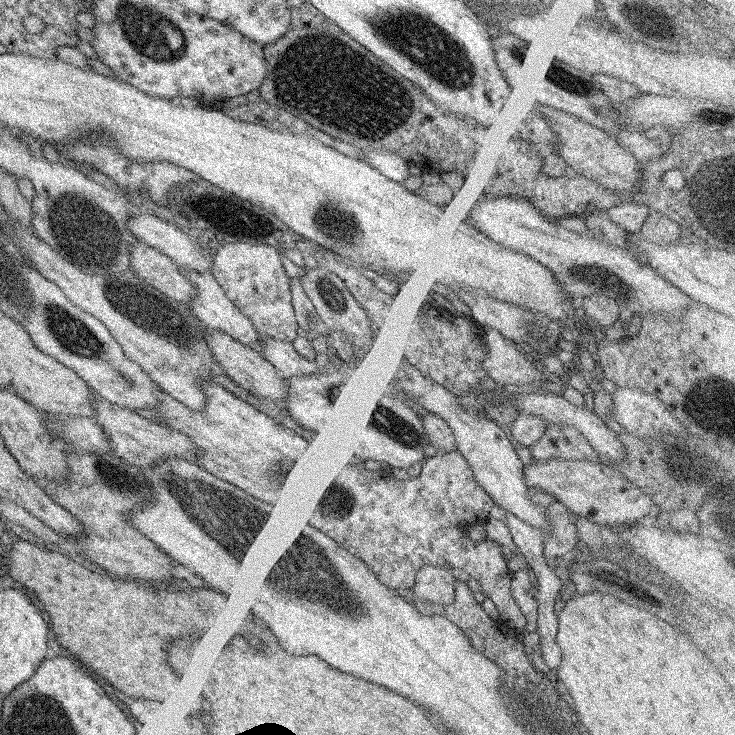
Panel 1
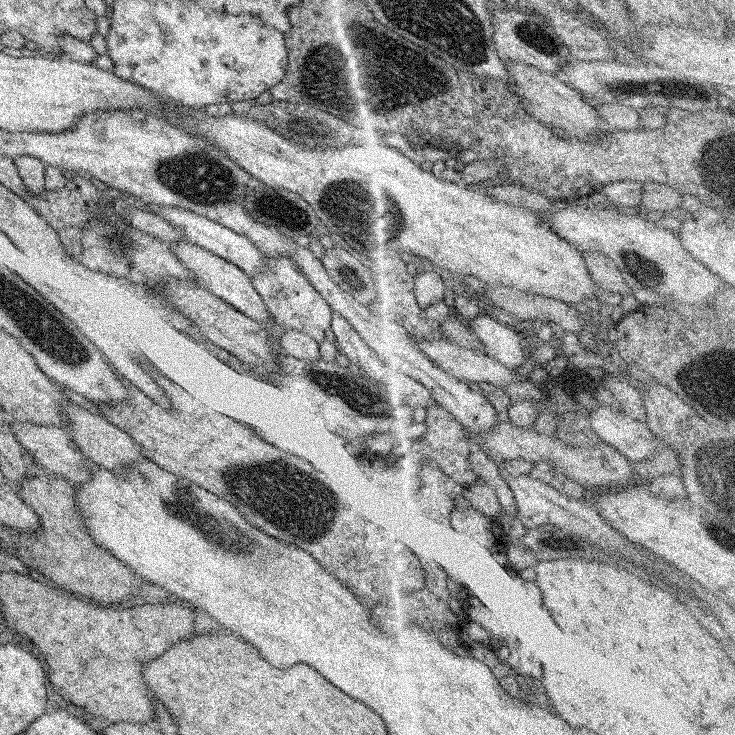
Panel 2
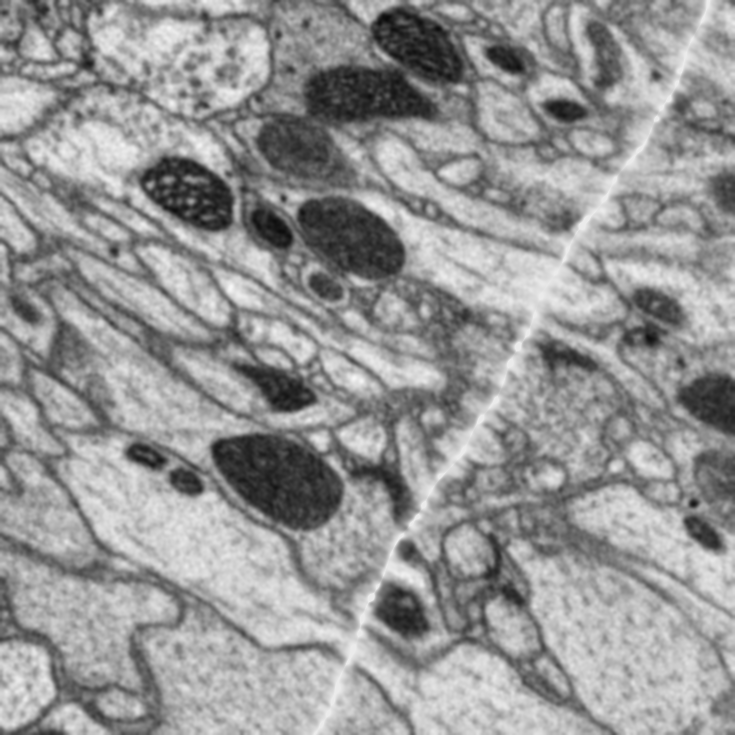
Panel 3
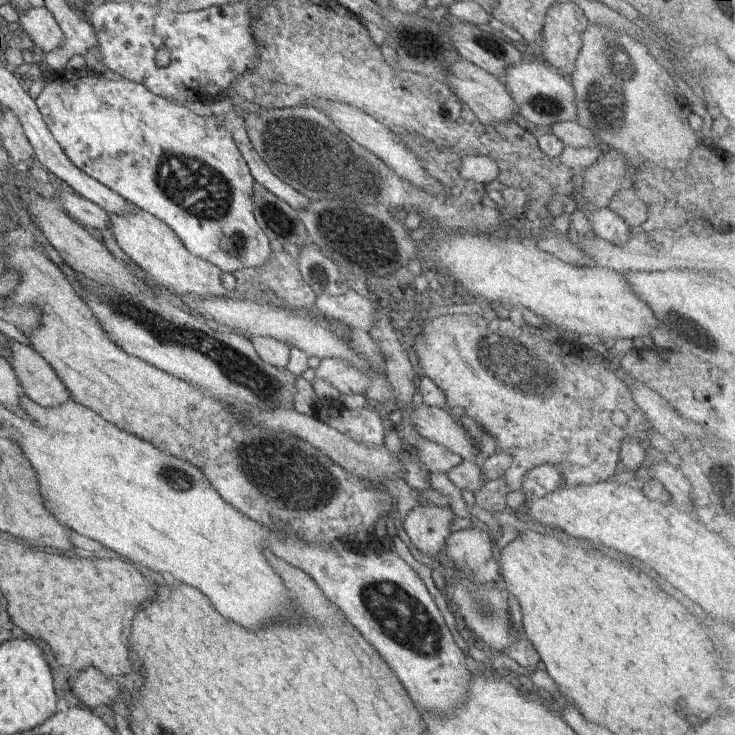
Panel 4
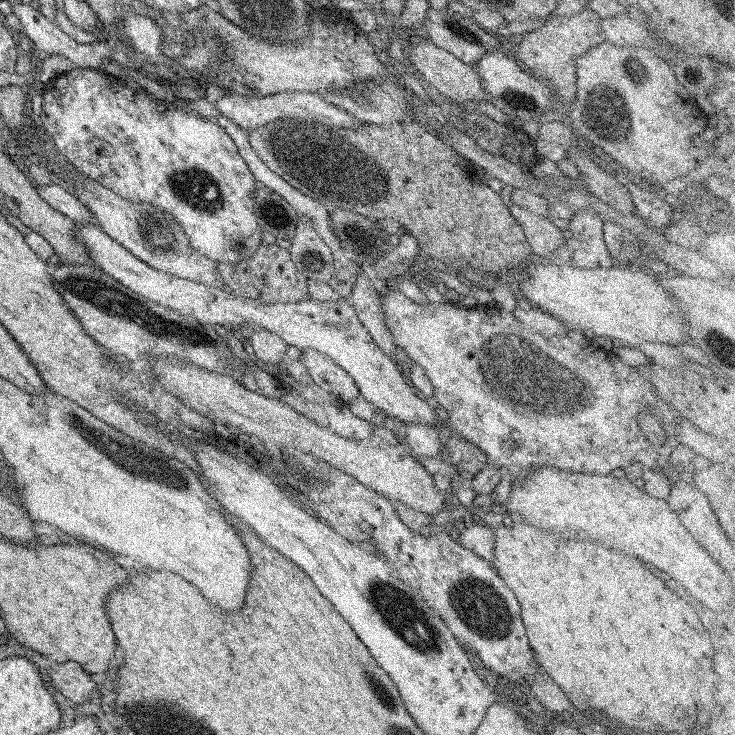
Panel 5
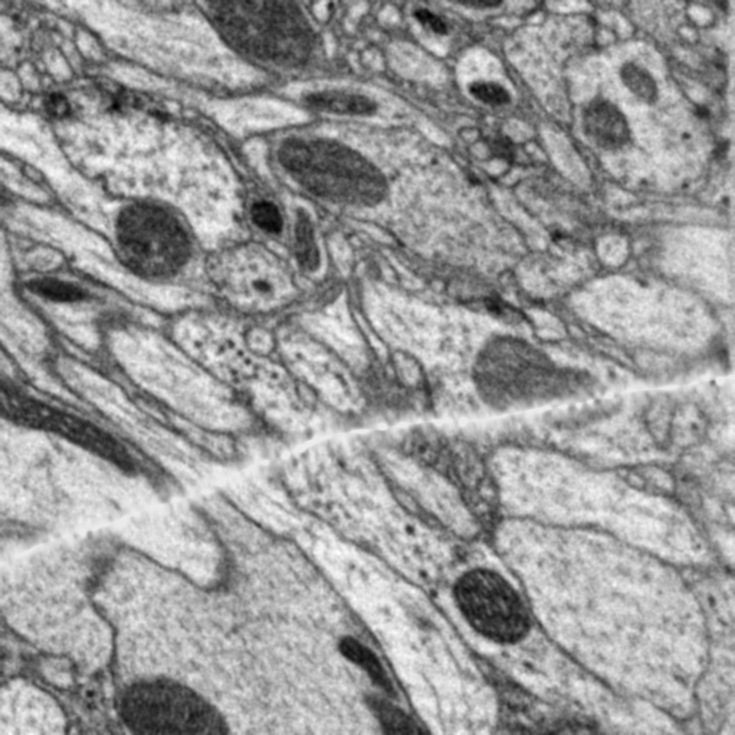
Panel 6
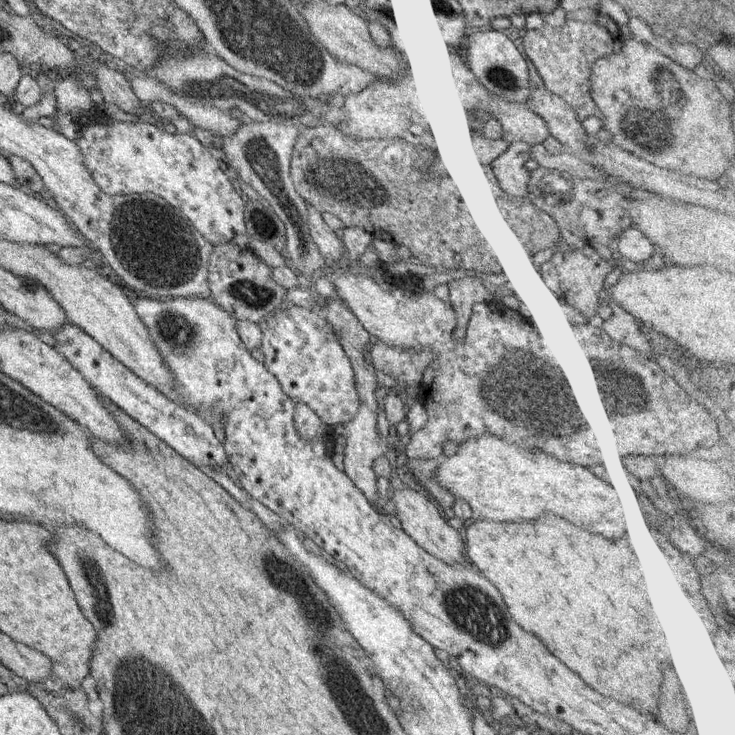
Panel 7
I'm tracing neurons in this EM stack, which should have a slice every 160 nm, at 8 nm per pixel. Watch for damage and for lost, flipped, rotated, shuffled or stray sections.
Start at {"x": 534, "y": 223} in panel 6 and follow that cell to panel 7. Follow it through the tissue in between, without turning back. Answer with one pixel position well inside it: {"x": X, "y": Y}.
{"x": 509, "y": 167}

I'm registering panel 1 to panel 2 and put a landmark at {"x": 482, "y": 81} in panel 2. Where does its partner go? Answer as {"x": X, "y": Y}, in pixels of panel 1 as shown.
{"x": 465, "y": 101}

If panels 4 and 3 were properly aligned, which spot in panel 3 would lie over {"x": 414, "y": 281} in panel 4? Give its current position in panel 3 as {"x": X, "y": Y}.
{"x": 411, "y": 286}

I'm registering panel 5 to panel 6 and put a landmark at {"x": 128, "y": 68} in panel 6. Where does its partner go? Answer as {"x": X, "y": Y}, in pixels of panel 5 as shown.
{"x": 134, "y": 66}

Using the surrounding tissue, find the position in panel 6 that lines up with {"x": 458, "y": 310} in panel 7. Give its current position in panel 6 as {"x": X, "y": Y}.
{"x": 462, "y": 308}

